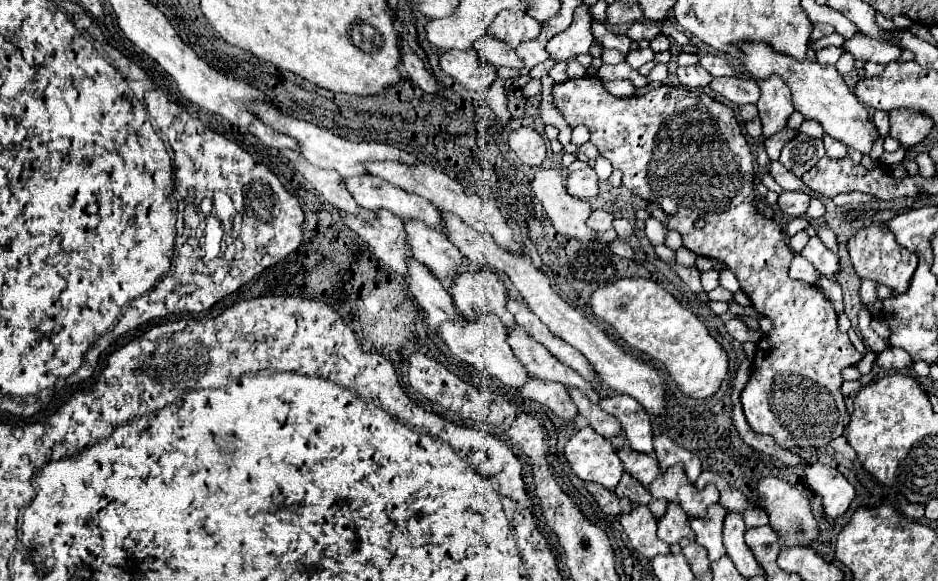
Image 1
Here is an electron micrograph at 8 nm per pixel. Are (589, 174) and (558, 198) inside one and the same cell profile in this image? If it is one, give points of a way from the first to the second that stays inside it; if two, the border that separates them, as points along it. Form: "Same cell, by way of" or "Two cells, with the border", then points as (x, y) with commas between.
Two cells, with the border (564, 179), (567, 192), (570, 195), (573, 195), (574, 197), (579, 197), (583, 200), (589, 200)

